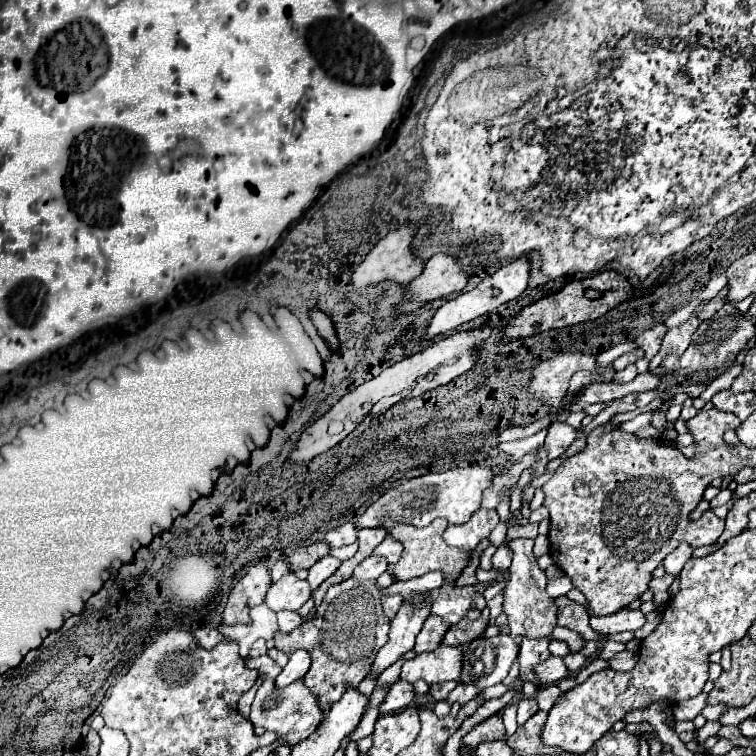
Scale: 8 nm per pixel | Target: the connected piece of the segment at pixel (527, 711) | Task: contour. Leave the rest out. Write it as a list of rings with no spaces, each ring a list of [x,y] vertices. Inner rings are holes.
[[[523,697],[517,705],[517,723],[523,725],[535,713],[537,713],[537,699],[535,697]]]

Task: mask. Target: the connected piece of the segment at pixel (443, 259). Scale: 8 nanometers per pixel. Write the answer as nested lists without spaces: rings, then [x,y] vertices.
[[[437,253],[425,263],[423,273],[413,283],[409,283],[407,297],[397,307],[397,313],[413,311],[429,301],[447,297],[455,291],[463,291],[467,281],[467,271],[453,255]]]

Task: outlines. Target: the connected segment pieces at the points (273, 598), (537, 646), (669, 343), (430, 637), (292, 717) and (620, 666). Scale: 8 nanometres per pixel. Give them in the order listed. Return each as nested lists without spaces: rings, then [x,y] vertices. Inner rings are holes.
[[[287,573],[269,587],[265,603],[273,611],[283,611],[283,609],[297,611],[309,597],[311,597],[309,583],[297,579],[295,573]]]
[[[543,637],[543,639],[523,639],[521,641],[521,651],[519,651],[519,683],[535,683],[537,687],[541,687],[539,679],[535,677],[535,665],[543,663],[551,653],[549,653],[549,639]]]
[[[691,315],[685,323],[669,329],[667,335],[665,335],[665,339],[663,339],[661,351],[659,351],[659,361],[661,361],[665,355],[683,355],[685,349],[689,347],[689,343],[691,343],[691,335],[697,331],[699,323],[701,323],[701,321]]]
[[[429,615],[427,621],[425,621],[425,625],[423,625],[423,629],[421,629],[421,633],[419,633],[419,637],[417,637],[417,641],[415,641],[415,651],[417,653],[435,651],[441,645],[443,635],[447,633],[449,627],[451,625],[447,625],[441,617]]]
[[[297,679],[295,683],[283,689],[277,689],[275,681],[263,681],[261,687],[257,689],[257,695],[251,707],[251,723],[255,727],[265,727],[267,731],[275,731],[291,745],[307,739],[315,731],[315,725],[319,725],[319,717],[323,717],[323,713],[317,705],[315,693],[303,683],[303,679]]]
[[[623,651],[623,653],[619,653],[615,659],[611,659],[609,663],[611,663],[611,669],[615,669],[615,671],[631,671],[631,669],[635,667],[637,659],[639,659],[637,653],[633,653],[633,651]]]

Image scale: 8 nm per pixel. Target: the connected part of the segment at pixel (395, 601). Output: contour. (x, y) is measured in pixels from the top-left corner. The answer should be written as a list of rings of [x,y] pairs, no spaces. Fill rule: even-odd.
[[[389,595],[389,597],[383,597],[383,611],[389,619],[395,617],[395,613],[399,611],[399,605],[403,603],[403,597],[401,595]]]

